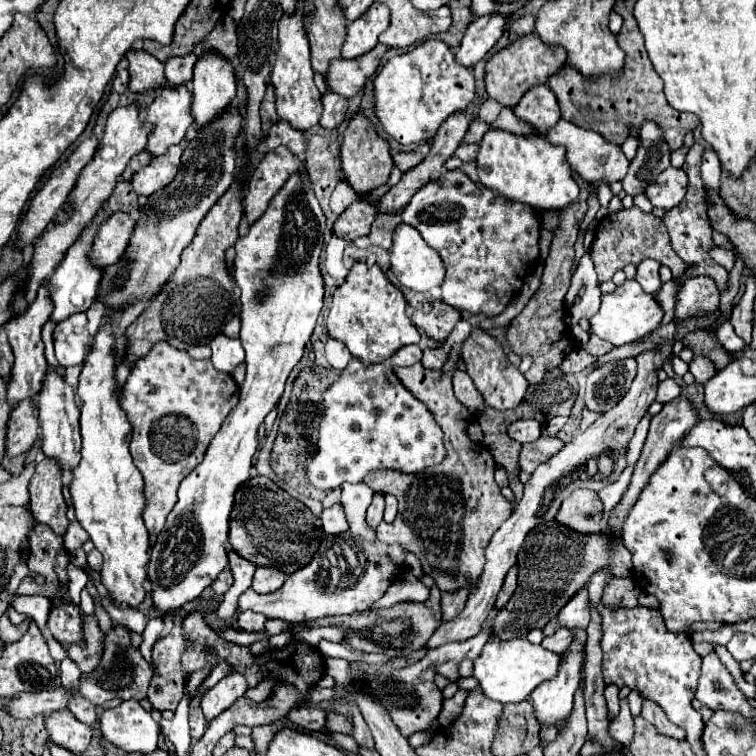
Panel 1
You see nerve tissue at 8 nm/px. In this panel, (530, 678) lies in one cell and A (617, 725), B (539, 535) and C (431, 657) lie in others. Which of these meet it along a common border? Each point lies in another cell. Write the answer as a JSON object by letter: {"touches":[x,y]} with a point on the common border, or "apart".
{"A":"apart","B":{"touches":[509,639]},"C":{"touches":[481,650]}}

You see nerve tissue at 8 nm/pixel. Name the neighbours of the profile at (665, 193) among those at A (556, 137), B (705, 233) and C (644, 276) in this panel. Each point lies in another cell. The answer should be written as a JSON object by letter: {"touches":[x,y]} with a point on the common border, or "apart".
{"A":"apart","B":{"touches":[686,190]},"C":"apart"}

